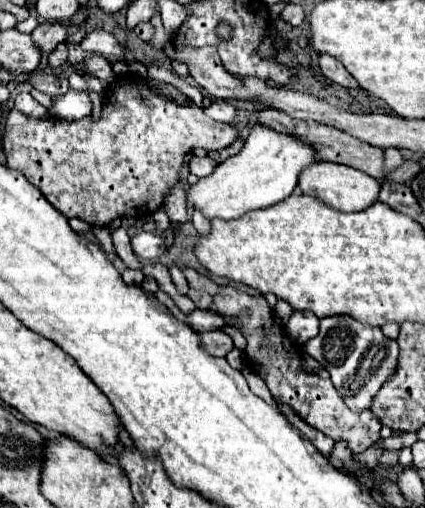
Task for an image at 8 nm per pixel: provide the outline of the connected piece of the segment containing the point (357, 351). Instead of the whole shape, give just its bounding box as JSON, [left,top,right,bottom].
[305,314,399,412]

